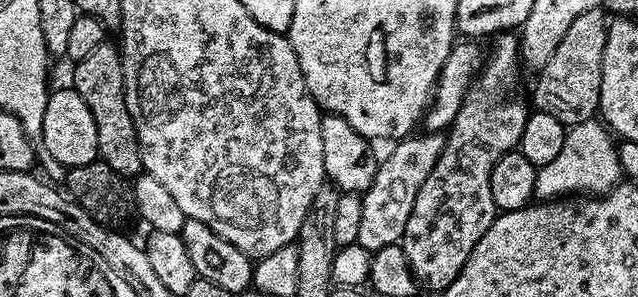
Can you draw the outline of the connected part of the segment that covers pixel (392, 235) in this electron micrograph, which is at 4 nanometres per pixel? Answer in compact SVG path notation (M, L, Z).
M422 132L422 137L410 135L398 140L385 158L381 157L377 174L368 190L360 194L363 203L363 220L359 226L357 244L370 251L376 251L388 245L398 244L407 227L407 219L411 219L411 207L415 207L415 195L419 195L419 187L423 187L423 179L431 175L431 167L439 159L445 146L445 138L441 133Z

